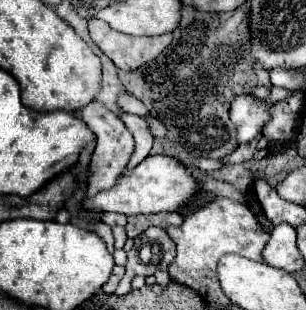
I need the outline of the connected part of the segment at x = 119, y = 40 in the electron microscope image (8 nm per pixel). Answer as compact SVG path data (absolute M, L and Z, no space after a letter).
M96 18L88 22L88 30L90 30L92 42L120 70L136 70L152 62L172 42L172 34L162 34L152 38L134 38L134 36L112 30L106 22Z

